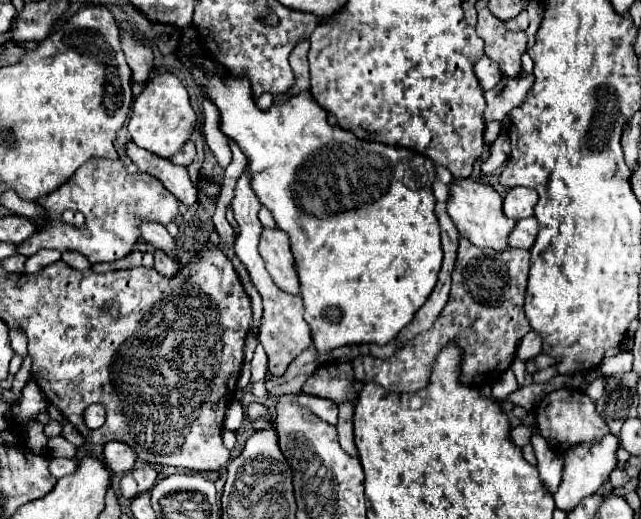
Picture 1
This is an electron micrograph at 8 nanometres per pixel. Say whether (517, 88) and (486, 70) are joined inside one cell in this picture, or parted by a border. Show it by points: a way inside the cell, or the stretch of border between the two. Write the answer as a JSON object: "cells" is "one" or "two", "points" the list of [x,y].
{"cells":"two","points":[[484,92],[494,89],[499,84],[499,81],[502,81],[503,77]]}

